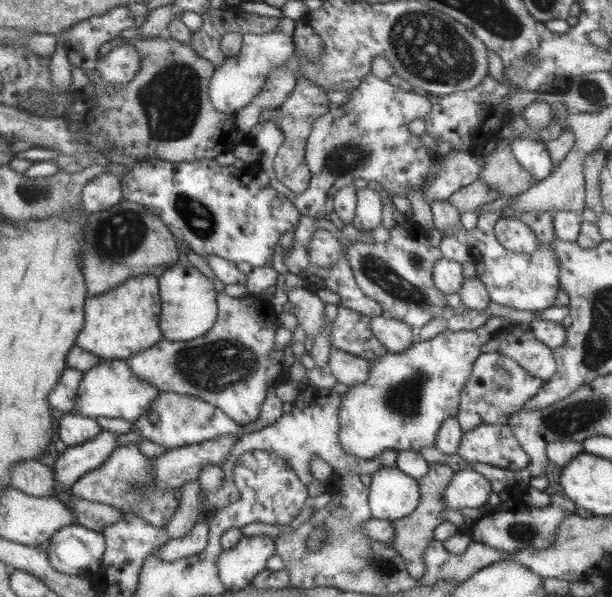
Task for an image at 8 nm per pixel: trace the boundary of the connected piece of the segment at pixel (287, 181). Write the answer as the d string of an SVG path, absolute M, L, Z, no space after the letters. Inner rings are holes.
M299 75L295 84L295 89L290 96L278 106L278 110L262 110L257 124L274 121L278 128L282 129L285 136L284 145L278 149L276 159L274 159L274 171L278 180L283 182L295 194L303 193L310 184L310 167L306 164L306 140L310 136L314 121L328 112L330 101L328 100L328 90L312 82L310 78Z

